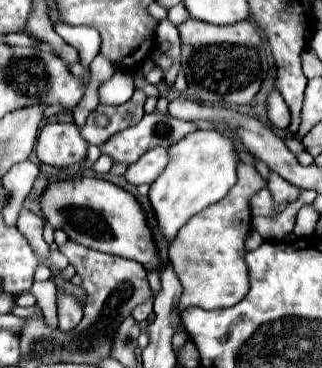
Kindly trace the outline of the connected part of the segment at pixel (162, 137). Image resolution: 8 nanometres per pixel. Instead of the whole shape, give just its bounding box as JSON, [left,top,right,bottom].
[102,112,198,164]

